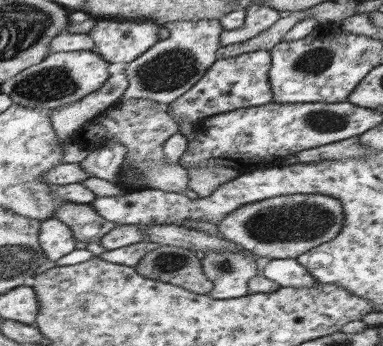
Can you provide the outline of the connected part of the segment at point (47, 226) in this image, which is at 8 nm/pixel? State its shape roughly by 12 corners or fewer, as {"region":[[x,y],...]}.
{"region":[[56,217],[42,222],[40,243],[54,262],[77,249],[72,229]]}

